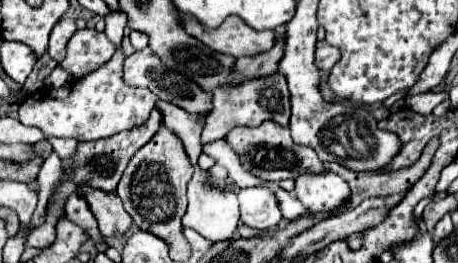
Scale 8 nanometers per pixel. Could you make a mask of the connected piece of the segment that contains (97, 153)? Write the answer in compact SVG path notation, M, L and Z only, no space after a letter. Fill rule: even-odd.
M151 110L151 116L147 118L147 122L141 124L141 126L135 126L133 130L125 130L125 132L119 132L119 134L115 134L111 138L103 138L103 140L95 140L95 142L81 142L75 148L71 160L69 162L63 162L63 176L53 186L51 194L55 194L55 190L63 182L73 182L77 186L77 194L79 196L83 196L83 186L89 186L89 188L95 188L95 190L103 190L103 192L115 194L117 182L119 182L123 170L127 168L131 156L137 152L137 148L141 148L143 144L147 144L153 138L153 134L159 130L161 124L163 124L161 112L159 110Z

